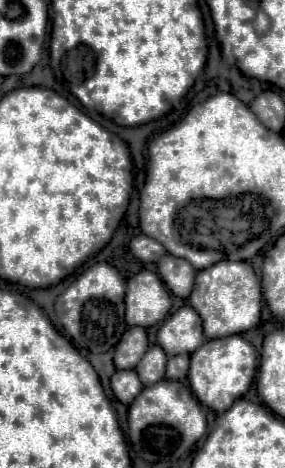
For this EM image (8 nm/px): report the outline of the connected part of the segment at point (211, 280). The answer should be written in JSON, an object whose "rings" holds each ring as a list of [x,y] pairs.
{"rings":[[[218,262],[198,272],[188,304],[200,314],[200,318],[204,318],[206,338],[212,340],[228,334],[240,334],[254,328],[260,320],[262,310],[260,280],[256,278],[250,262]]]}

